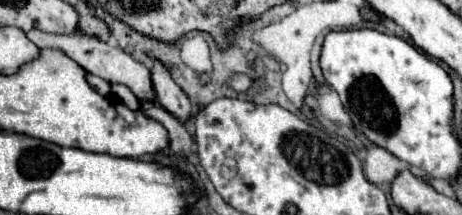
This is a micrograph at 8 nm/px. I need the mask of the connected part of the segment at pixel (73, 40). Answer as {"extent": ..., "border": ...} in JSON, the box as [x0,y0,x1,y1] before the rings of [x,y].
{"extent":[32,29,156,103],"border":[[[32,29],[32,41],[40,49],[58,49],[58,51],[66,53],[80,67],[84,67],[86,71],[90,71],[90,73],[94,73],[94,75],[98,75],[98,77],[102,77],[110,83],[126,85],[140,101],[152,101],[152,103],[156,101],[152,79],[150,79],[150,69],[120,47],[112,47],[112,45],[100,41],[98,37],[86,35],[86,33],[80,33],[80,31],[74,31],[70,35],[54,35],[54,33],[44,33],[40,29]]]}

